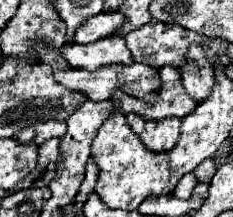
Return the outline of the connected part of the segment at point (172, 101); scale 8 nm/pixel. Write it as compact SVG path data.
M164 65L160 67L160 81L162 81L162 89L156 95L156 103L154 105L146 105L144 101L138 101L136 97L126 97L124 93L114 93L114 97L118 97L118 101L122 101L122 109L120 113L142 113L144 117L154 117L154 119L162 119L162 117L186 117L194 111L194 107L198 105L198 101L186 93L184 85L182 85L182 75L178 69Z

